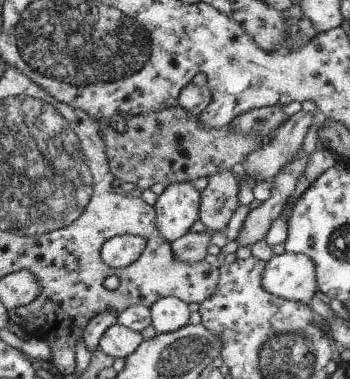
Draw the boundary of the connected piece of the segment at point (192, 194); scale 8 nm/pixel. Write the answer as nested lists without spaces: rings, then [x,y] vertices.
[[[180,181],[180,183],[170,183],[165,186],[162,193],[157,195],[153,205],[158,235],[168,244],[182,237],[192,227],[192,223],[198,220],[199,205],[200,193],[193,187],[193,182]]]

